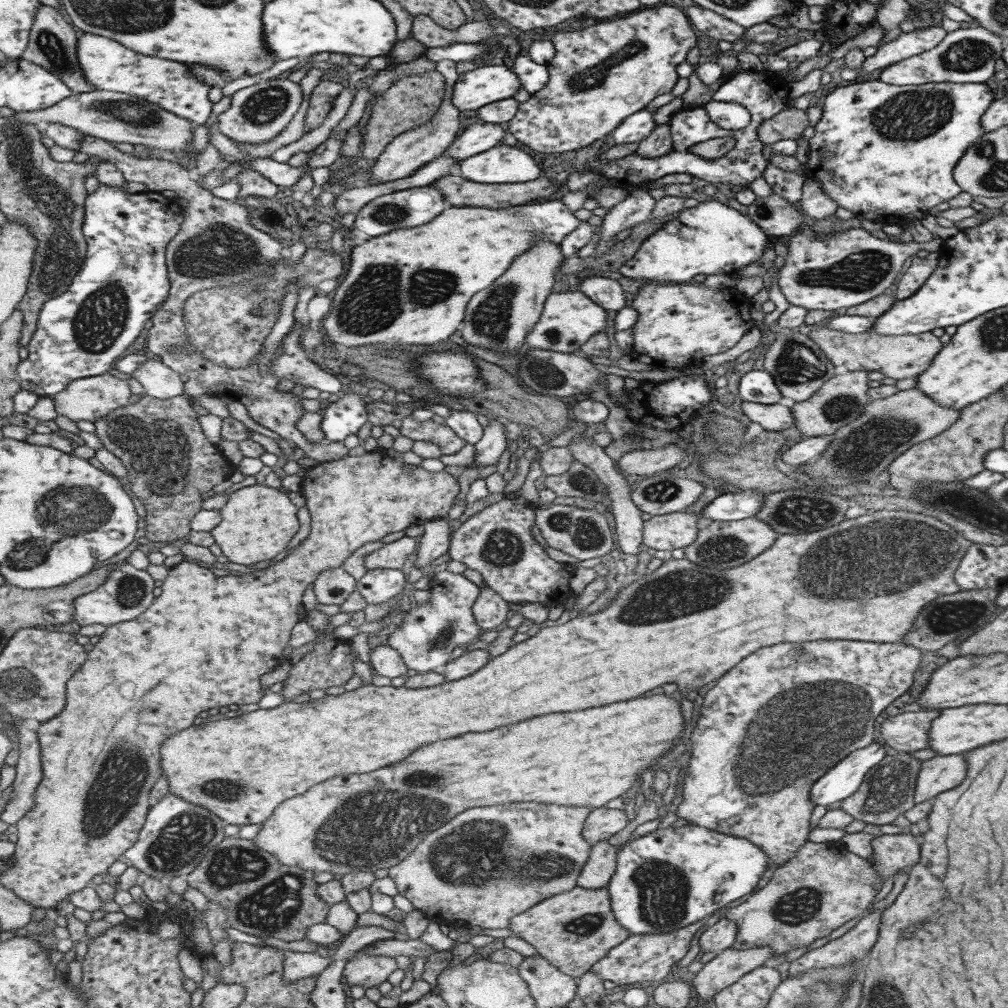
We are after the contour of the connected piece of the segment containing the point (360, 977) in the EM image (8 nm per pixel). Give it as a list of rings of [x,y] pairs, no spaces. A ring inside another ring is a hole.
[[[358,954],[347,960],[342,970],[342,978],[346,977],[350,987],[362,985],[368,988],[382,984],[396,969],[395,957]]]

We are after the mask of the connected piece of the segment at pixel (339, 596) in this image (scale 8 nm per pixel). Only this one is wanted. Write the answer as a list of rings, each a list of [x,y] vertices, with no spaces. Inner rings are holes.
[[[341,566],[322,571],[313,584],[318,603],[324,605],[340,606],[356,589],[356,578]]]

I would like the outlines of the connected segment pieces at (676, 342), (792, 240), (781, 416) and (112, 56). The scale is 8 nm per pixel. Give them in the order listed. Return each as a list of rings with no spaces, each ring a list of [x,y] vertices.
[[[642,281],[646,282],[643,286],[641,286],[638,290],[637,295],[633,295],[632,307],[638,311],[638,322],[634,324],[632,328],[632,337],[634,338],[632,353],[633,356],[637,358],[638,361],[644,362],[647,365],[660,369],[666,370],[667,368],[674,368],[679,370],[681,367],[700,367],[702,365],[702,358],[704,356],[712,356],[712,354],[720,354],[720,352],[726,352],[726,350],[730,350],[739,340],[746,334],[752,327],[756,326],[755,321],[752,320],[750,314],[750,298],[746,297],[743,293],[740,293],[737,288],[730,287],[725,290],[719,290],[714,288],[709,288],[704,286],[703,284],[696,284],[694,281],[689,283],[660,283],[660,282],[650,282],[650,281]]]
[[[801,227],[798,231],[794,232],[794,234],[790,235],[788,238],[784,239],[787,243],[788,247],[788,257],[785,259],[785,264],[782,269],[779,270],[779,277],[778,277],[778,286],[780,286],[780,290],[782,294],[786,297],[786,300],[791,305],[798,305],[802,307],[806,307],[808,310],[835,310],[839,313],[845,308],[850,308],[866,301],[873,299],[874,297],[881,295],[884,293],[886,288],[892,286],[894,284],[894,280],[896,280],[896,276],[900,274],[902,270],[902,265],[906,262],[908,257],[911,257],[912,254],[916,254],[920,250],[925,250],[930,252],[939,252],[942,248],[942,244],[944,243],[944,239],[940,237],[936,237],[928,242],[895,242],[890,239],[884,240],[873,236],[872,234],[868,233],[867,230],[860,228],[848,229],[846,231],[836,232],[832,235],[829,235],[828,238],[822,238],[820,236],[816,236],[816,232],[812,230],[812,227]]]
[[[744,401],[742,411],[751,422],[758,422],[765,430],[781,432],[794,426],[794,415],[792,409],[782,404],[762,405]]]
[[[85,33],[78,38],[76,51],[82,74],[95,89],[123,92],[146,99],[197,125],[204,125],[208,121],[213,104],[208,94],[213,86],[192,75],[186,63],[146,56],[117,40],[92,33]]]

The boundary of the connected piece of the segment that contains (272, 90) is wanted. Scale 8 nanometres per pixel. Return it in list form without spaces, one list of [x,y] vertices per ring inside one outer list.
[[[284,76],[260,80],[257,84],[242,88],[232,94],[230,108],[218,116],[216,131],[238,143],[264,145],[276,139],[290,124],[300,108],[302,89]]]

